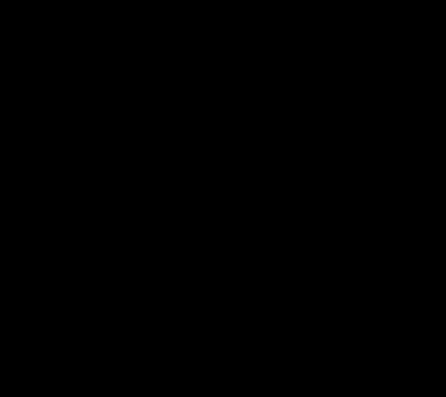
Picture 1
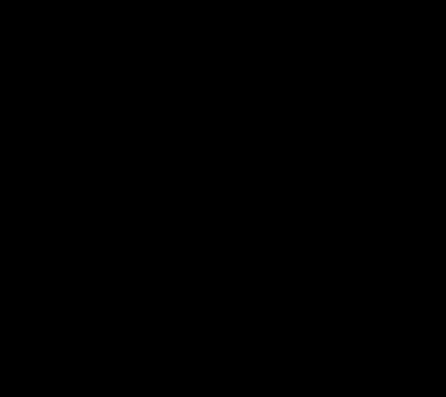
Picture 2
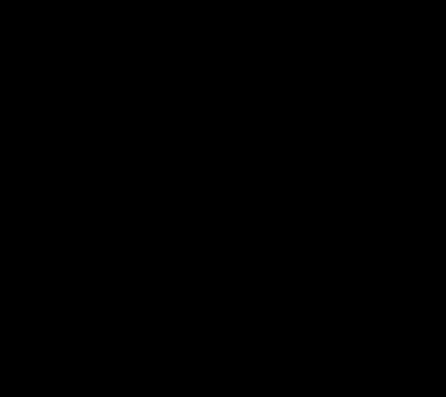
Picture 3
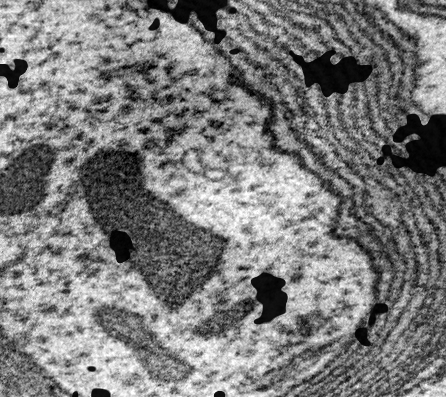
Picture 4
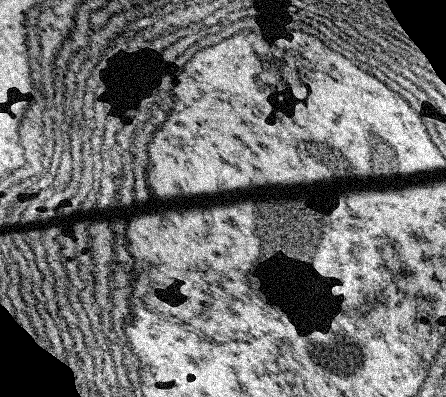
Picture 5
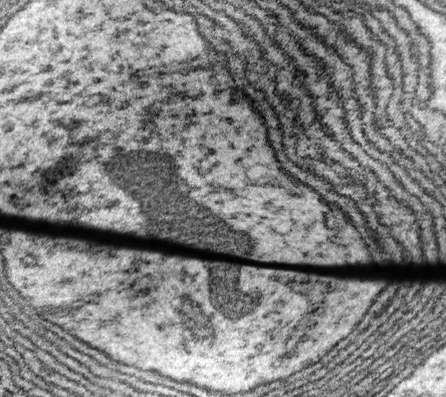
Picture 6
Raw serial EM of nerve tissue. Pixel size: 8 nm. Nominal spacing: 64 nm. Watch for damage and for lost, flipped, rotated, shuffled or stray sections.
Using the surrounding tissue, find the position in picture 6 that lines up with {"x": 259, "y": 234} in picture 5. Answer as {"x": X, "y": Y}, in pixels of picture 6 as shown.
{"x": 198, "y": 200}

